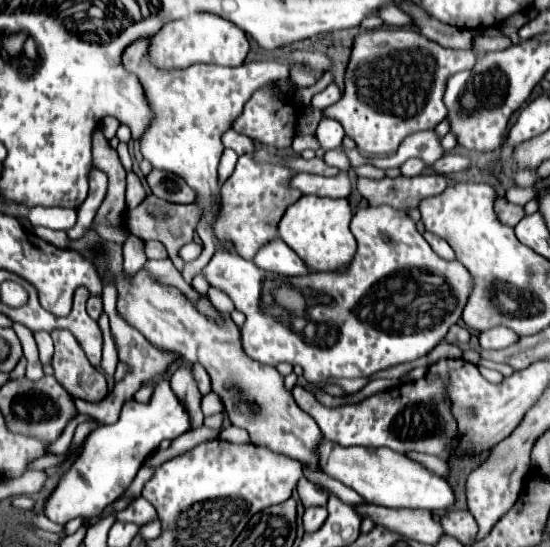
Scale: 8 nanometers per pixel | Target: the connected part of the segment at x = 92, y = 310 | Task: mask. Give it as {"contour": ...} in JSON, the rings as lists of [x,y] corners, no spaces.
{"contour":[[[91,295],[87,301],[87,313],[93,319],[99,319],[99,315],[103,313],[103,297],[101,295]]]}

